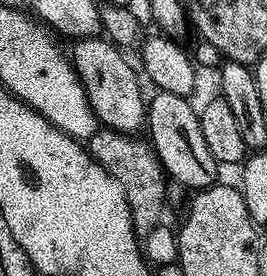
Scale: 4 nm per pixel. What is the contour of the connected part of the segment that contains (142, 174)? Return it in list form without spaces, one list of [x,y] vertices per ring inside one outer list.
[[[99,129],[87,141],[87,150],[91,158],[111,177],[119,181],[119,185],[125,194],[125,200],[131,213],[131,225],[133,232],[138,237],[144,237],[155,229],[166,218],[167,204],[165,198],[165,182],[167,176],[161,168],[161,162],[152,146],[144,138],[136,134],[125,135],[121,131],[112,129]]]

